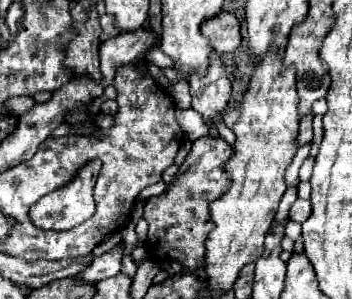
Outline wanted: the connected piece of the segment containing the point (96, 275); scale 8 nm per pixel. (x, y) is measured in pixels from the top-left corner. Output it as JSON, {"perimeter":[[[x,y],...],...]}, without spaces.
{"perimeter":[[[122,244],[112,248],[110,252],[98,256],[92,260],[90,266],[86,266],[80,274],[76,274],[76,278],[80,278],[82,282],[98,282],[104,278],[110,278],[114,274],[120,272],[120,260],[122,260]]]}

